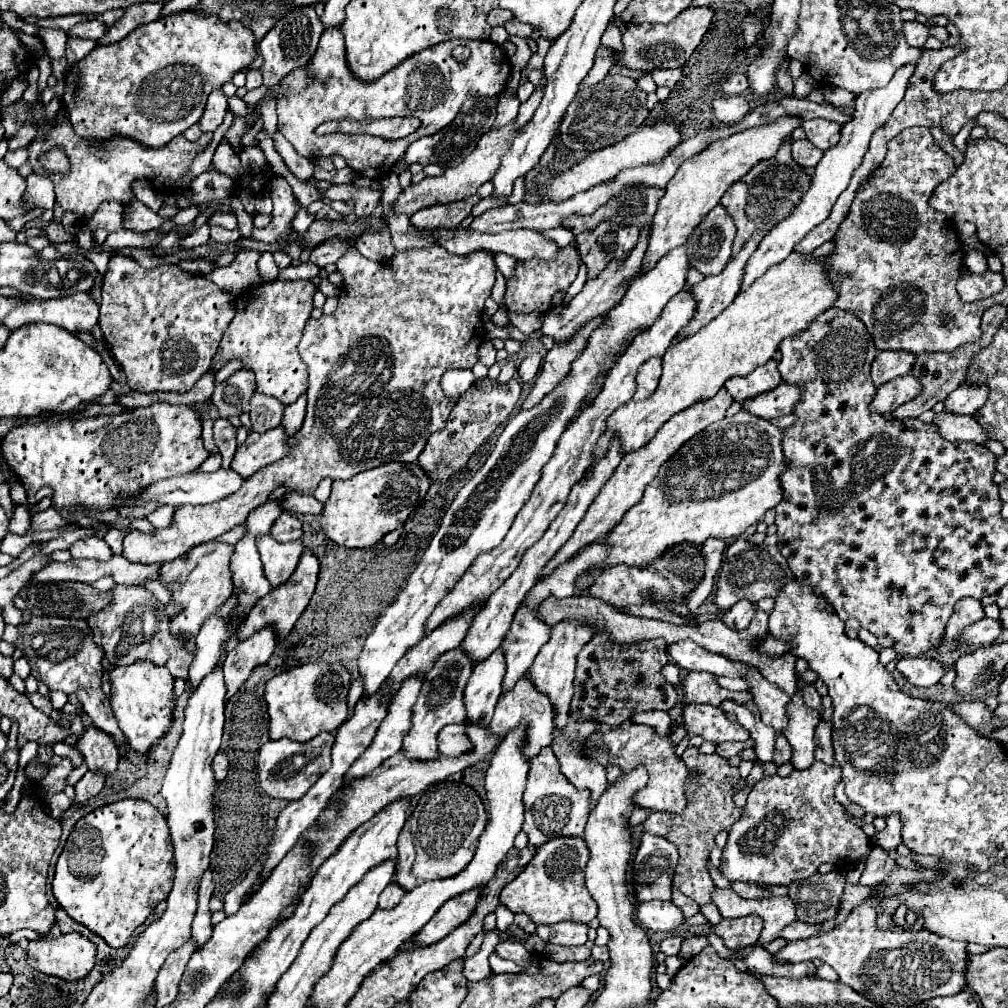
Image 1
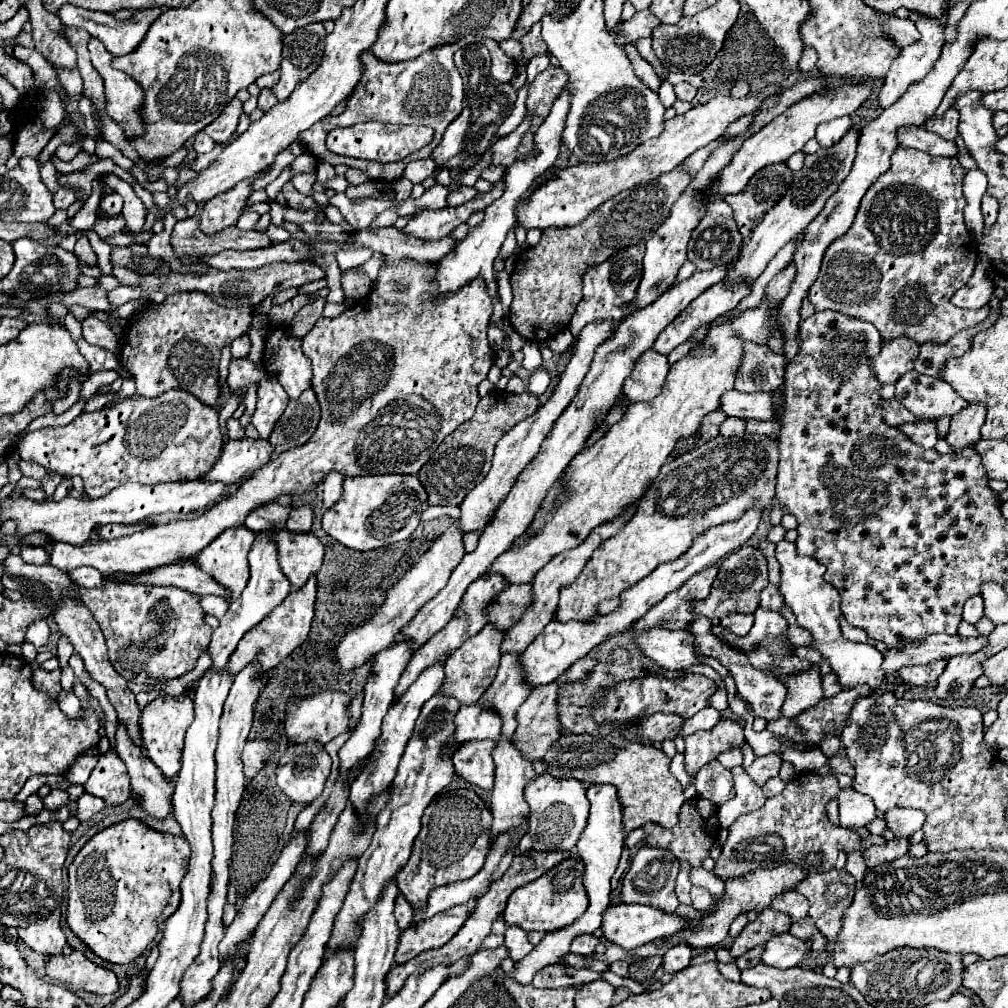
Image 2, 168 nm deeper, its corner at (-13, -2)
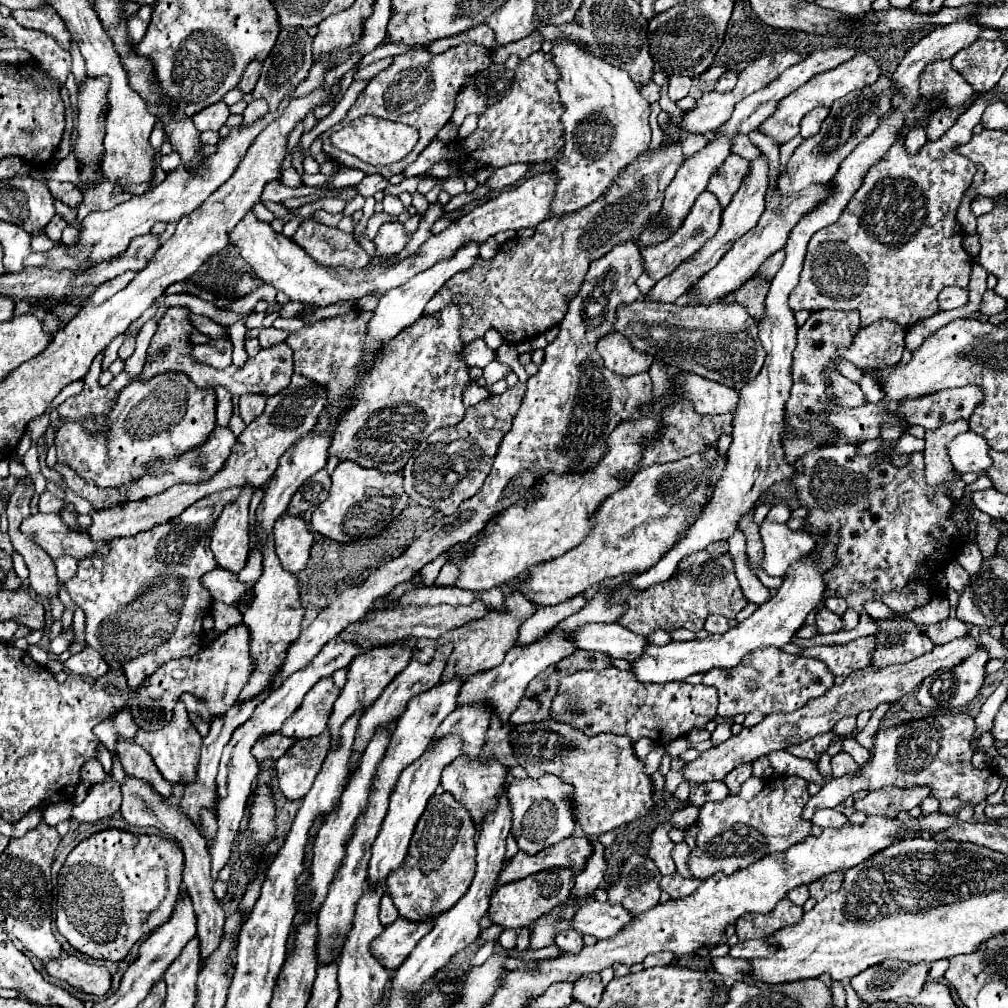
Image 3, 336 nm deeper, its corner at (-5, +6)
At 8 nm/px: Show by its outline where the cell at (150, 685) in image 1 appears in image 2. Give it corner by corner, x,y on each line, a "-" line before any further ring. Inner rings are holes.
183,693
179,697
161,695
161,697
157,697
155,701
147,703
141,709
139,729
141,729
145,753
151,761
155,761
155,765
159,765
159,769
163,771
163,775
167,779
173,779
179,771
179,759
181,759
181,751
183,751
183,737
185,737
185,731
191,725
191,721
193,721
193,701
187,693

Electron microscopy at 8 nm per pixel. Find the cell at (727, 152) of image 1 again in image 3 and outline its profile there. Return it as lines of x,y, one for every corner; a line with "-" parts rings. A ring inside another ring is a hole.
859,53
859,55
855,55
853,59
841,63
839,67
835,67
835,69
831,69
831,71
825,71
825,73
821,73
821,75
811,77
811,81
807,81
807,83
805,83
803,87
799,87
795,93
791,93
789,97
785,97
785,99
779,103
777,111
775,111
767,121
763,121
763,123
759,125
759,131
761,131
763,135
771,137
777,145
783,145
785,141
793,139
793,137
799,133
799,121
801,121
803,115
809,113
813,107
817,107
817,105
831,107
833,101
841,99
843,95
847,95
847,93
851,93
851,91
857,91
857,89
863,89
865,85
875,83
879,75
881,75
881,69
879,69
877,61
875,61
871,55
867,55
867,53

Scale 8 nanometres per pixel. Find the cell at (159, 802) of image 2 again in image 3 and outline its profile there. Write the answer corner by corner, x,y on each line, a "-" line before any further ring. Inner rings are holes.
127,777
125,785
121,787
123,791
123,803
121,803
121,817
129,823
129,825
153,825
157,827
161,833
171,835
183,849
185,853
185,871
183,871
183,885
193,901
195,913
197,913
197,935
201,941
201,965
203,961
207,961
207,957
219,949
219,941
223,939
223,925
225,925
225,913
219,905
219,901
213,895
213,879
209,873
211,867
211,857
207,853
207,841
199,835
199,831
195,829
195,825
175,807
169,805
163,797
159,797
153,787
141,779
133,779

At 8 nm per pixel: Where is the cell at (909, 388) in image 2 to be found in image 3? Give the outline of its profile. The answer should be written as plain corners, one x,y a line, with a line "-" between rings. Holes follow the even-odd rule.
965,385
957,389
945,389
915,401
903,401
903,415
909,425
921,425
935,429
939,425
969,419
977,405
983,401
983,391
977,385

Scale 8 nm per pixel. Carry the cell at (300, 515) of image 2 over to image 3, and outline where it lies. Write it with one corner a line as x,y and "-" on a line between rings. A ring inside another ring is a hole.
321,469
319,473
311,475
293,495
287,513
291,515
303,515
307,509
317,507
319,503
323,503
327,499
331,487
331,475
327,473
327,469

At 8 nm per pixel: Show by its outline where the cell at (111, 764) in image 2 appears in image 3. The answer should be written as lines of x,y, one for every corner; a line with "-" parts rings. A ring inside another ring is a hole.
109,775
107,783
93,785
81,805
75,805
72,818
81,823
95,823
99,819
111,817
119,811
121,805
121,789
117,781

